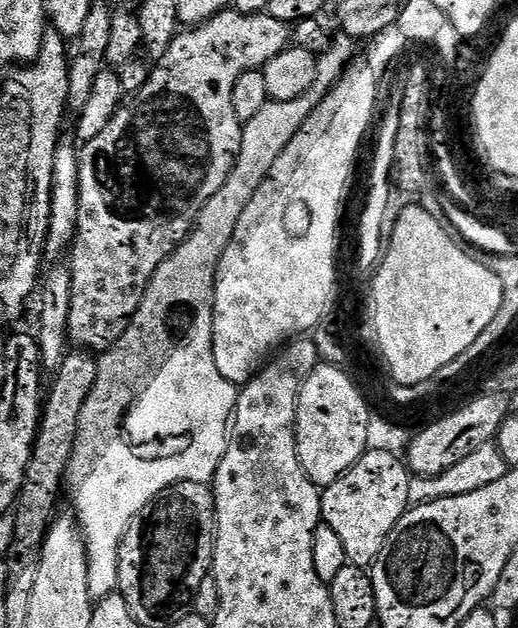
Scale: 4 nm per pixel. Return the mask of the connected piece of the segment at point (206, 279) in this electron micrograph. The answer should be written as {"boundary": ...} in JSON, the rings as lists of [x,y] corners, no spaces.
{"boundary":[[[342,32],[336,36],[330,40],[329,49],[317,58],[317,82],[312,87],[303,91],[299,99],[268,100],[259,115],[243,125],[239,155],[231,175],[227,175],[227,183],[223,183],[223,187],[219,187],[219,191],[207,199],[197,216],[193,232],[157,268],[125,334],[112,349],[100,354],[95,387],[91,387],[91,395],[87,395],[87,403],[83,403],[83,411],[79,415],[77,438],[67,474],[67,497],[73,500],[72,512],[89,558],[90,598],[108,597],[117,589],[121,540],[140,509],[150,505],[168,485],[180,482],[209,485],[217,474],[229,442],[229,426],[239,392],[238,386],[223,379],[223,375],[219,375],[219,367],[215,367],[212,300],[217,265],[227,243],[231,243],[231,235],[235,235],[239,215],[247,211],[247,203],[255,199],[255,191],[259,191],[259,187],[268,179],[271,167],[275,167],[287,143],[295,139],[299,127],[303,127],[303,123],[315,111],[318,100],[325,96],[333,82],[354,60],[354,38]]]}

